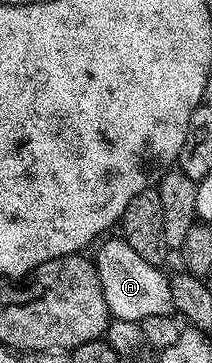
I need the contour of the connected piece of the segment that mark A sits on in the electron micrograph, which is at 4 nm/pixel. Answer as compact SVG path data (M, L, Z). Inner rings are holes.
M116 237L110 242L102 241L96 247L97 254L95 253L97 275L110 315L119 321L140 323L147 320L147 316L173 314L171 282L167 274L165 278L166 271L160 266L147 264L147 260L143 260L143 256L139 256L139 252L135 252L135 248L131 248L131 244L127 244L124 237Z

